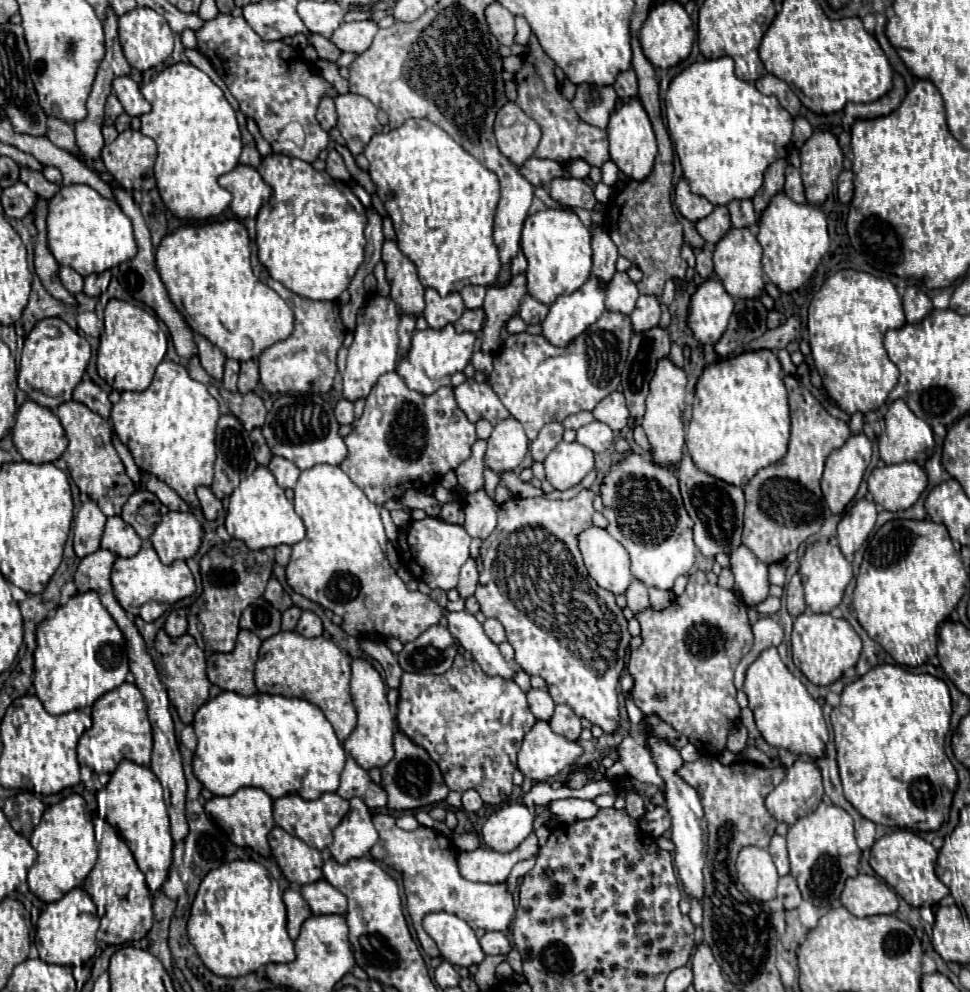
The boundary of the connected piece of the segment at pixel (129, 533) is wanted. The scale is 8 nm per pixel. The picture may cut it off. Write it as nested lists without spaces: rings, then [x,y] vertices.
[[[110,516],[104,528],[102,548],[114,552],[116,556],[130,558],[140,552],[142,540],[136,534],[136,530],[130,524],[126,524],[120,516]]]

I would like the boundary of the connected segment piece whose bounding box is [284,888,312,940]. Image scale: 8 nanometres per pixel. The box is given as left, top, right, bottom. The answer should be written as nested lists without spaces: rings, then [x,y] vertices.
[[[288,888],[284,892],[284,904],[286,904],[286,914],[288,914],[288,934],[294,940],[300,932],[302,922],[308,916],[312,916],[312,912],[310,912],[310,906],[306,904],[306,900],[302,898],[302,894],[292,888]]]

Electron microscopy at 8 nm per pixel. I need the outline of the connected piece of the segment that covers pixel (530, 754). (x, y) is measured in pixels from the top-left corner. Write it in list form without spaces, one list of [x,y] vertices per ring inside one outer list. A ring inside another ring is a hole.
[[[538,720],[524,736],[518,752],[518,768],[526,778],[544,782],[574,764],[582,754],[584,748],[578,740],[568,742],[568,738],[560,738],[560,734],[552,732],[548,722]]]

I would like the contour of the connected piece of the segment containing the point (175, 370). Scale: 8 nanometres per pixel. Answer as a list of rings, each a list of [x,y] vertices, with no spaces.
[[[162,360],[156,368],[152,384],[144,392],[122,392],[120,400],[112,406],[112,424],[120,440],[130,448],[134,462],[140,470],[156,474],[162,482],[178,492],[178,496],[190,506],[198,506],[196,488],[212,484],[212,466],[216,460],[216,422],[220,418],[220,406],[202,382],[188,376],[186,366],[172,360]]]

